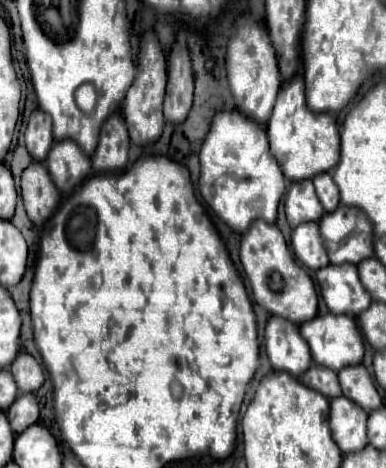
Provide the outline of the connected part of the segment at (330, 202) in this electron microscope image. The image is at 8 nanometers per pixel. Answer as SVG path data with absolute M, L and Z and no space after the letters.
M321 173L313 179L315 185L315 193L325 209L325 213L331 213L339 207L339 189L335 187L335 181L331 179L329 173Z

